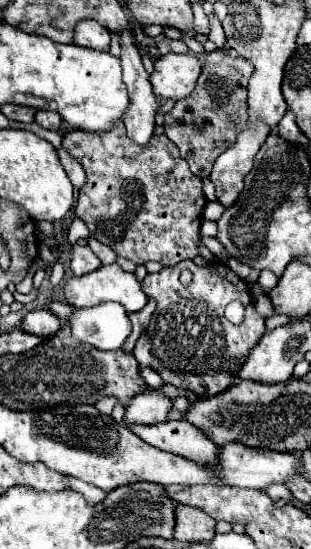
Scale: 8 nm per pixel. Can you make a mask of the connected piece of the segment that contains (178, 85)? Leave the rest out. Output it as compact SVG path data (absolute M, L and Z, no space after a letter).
M168 53L154 61L154 73L150 75L152 91L156 99L180 101L188 97L196 85L202 63L196 55Z

